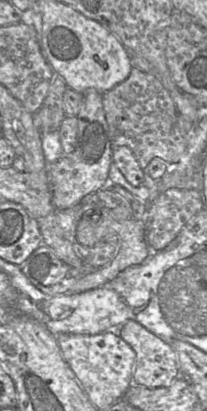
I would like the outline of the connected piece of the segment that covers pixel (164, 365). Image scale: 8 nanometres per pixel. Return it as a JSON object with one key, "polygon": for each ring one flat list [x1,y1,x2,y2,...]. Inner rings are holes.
{"polygon":[[129,320,117,330,109,331,117,333,135,352,132,383,147,388,165,387,180,376,177,356,170,343,162,340,138,322]]}

